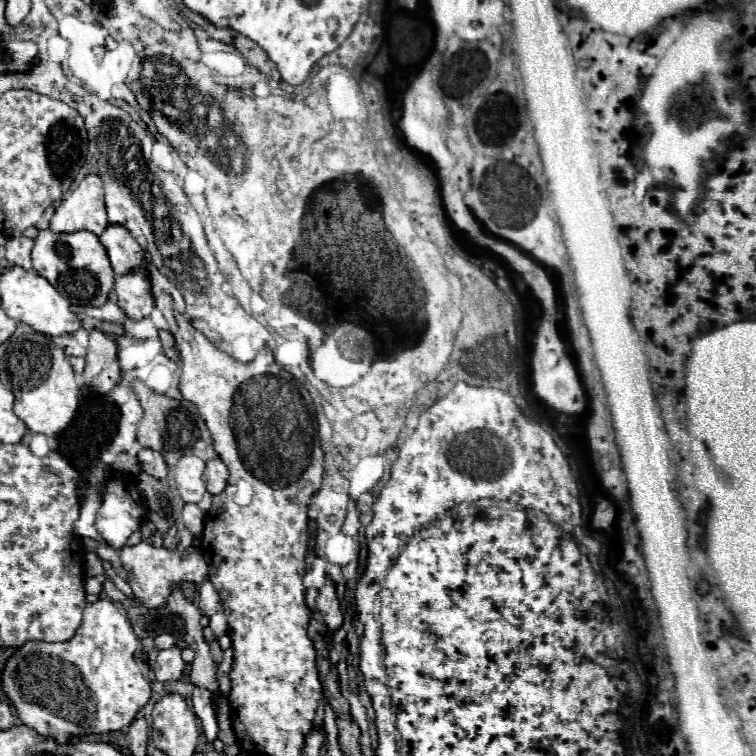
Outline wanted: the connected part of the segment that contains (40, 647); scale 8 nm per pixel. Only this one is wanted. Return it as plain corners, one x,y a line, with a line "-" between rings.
100,598
84,608
82,624
76,634
66,642
42,642
30,640
16,648
16,652
6,660
2,670
4,694
16,708
22,724
34,728
38,734
52,738
58,744
66,744
74,736
106,734
126,728
140,712
140,708
150,700
150,682
140,670
136,652
140,650
140,640
136,638
130,620
118,604
110,598

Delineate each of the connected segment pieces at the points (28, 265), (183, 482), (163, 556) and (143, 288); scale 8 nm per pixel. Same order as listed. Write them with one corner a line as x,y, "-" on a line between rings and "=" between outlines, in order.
26,236
8,238
8,242
6,242
6,260
12,266
22,266
24,270
32,270
32,260
30,260
32,246
34,246
34,240
30,240
=
184,454
176,464
174,482
184,502
198,504
202,500
202,494
206,492
202,472
204,472
204,462
194,454
=
140,542
136,546
122,546
118,554
124,564
124,570
128,572
128,584
134,596
148,608
160,608
162,604
166,604
172,592
172,584
182,584
186,580
206,580
206,562
202,560
198,550
184,556
180,550
166,550
164,546
156,548
152,544
=
134,270
124,276
116,276
114,292
116,292
116,302
120,310
130,320
142,320
150,316
154,308
154,298
150,292
150,282
146,272

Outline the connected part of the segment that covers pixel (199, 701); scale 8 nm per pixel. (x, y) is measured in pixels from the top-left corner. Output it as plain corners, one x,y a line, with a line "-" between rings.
194,688
194,692
192,692
194,712
200,718
202,730
204,730
204,734
210,742
216,740
216,730
218,730
216,714
214,714
214,708
212,708
212,696
214,694
210,690
204,690
204,688

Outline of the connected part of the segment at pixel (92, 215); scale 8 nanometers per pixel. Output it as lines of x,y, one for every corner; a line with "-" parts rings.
96,174
86,176
78,188
66,196
56,208
50,230
52,232
80,232
90,230
100,236
108,228
102,180

